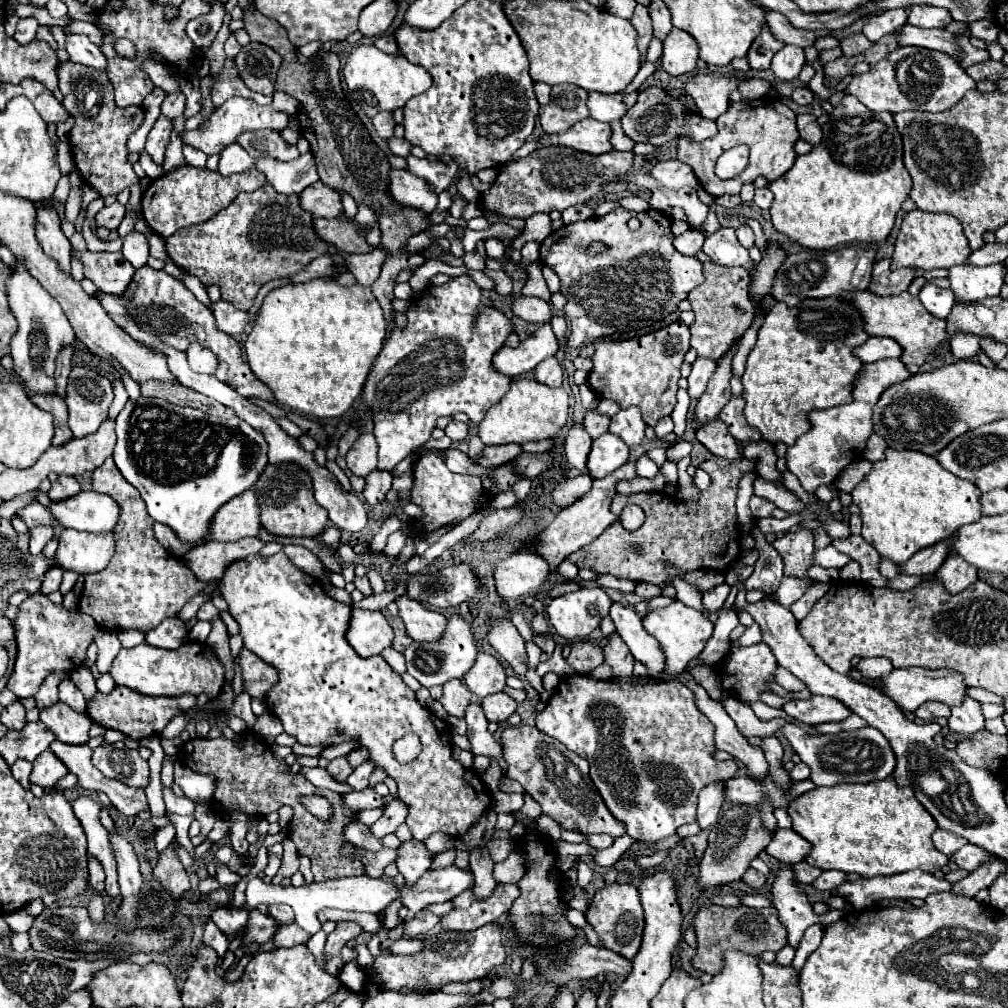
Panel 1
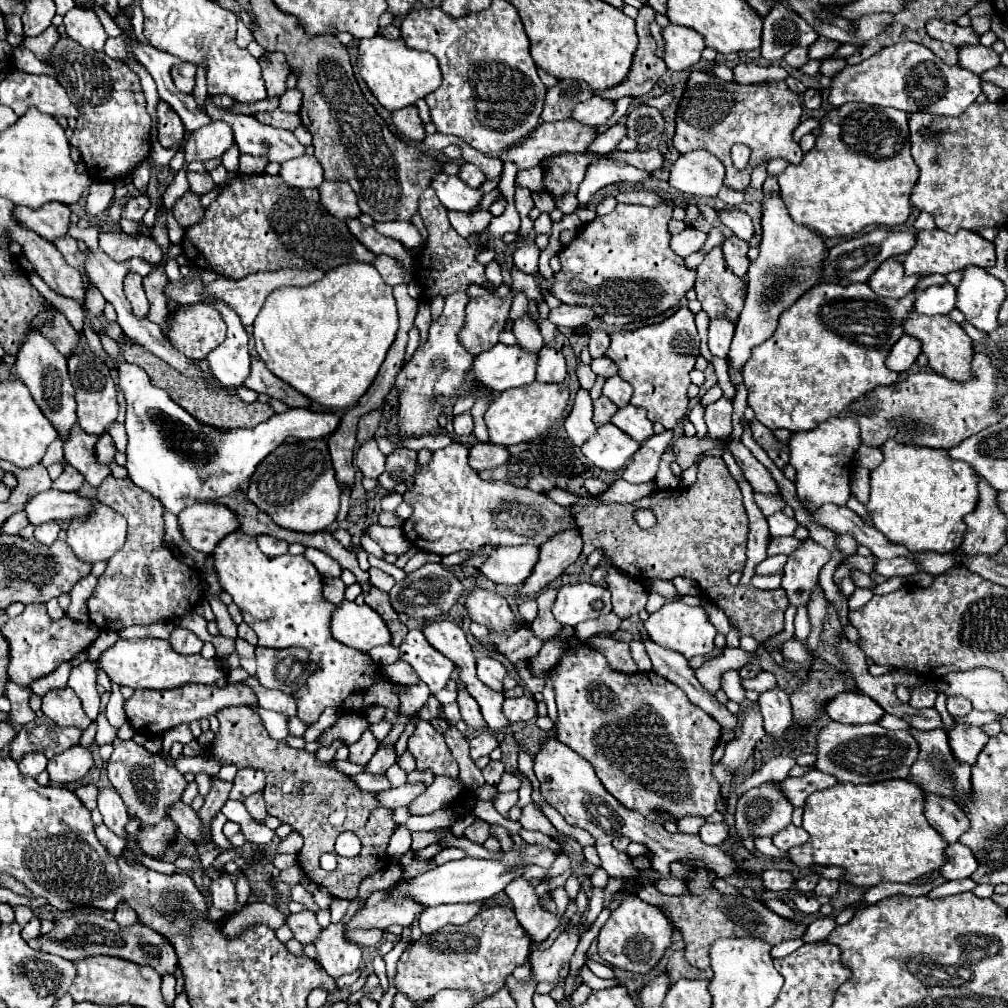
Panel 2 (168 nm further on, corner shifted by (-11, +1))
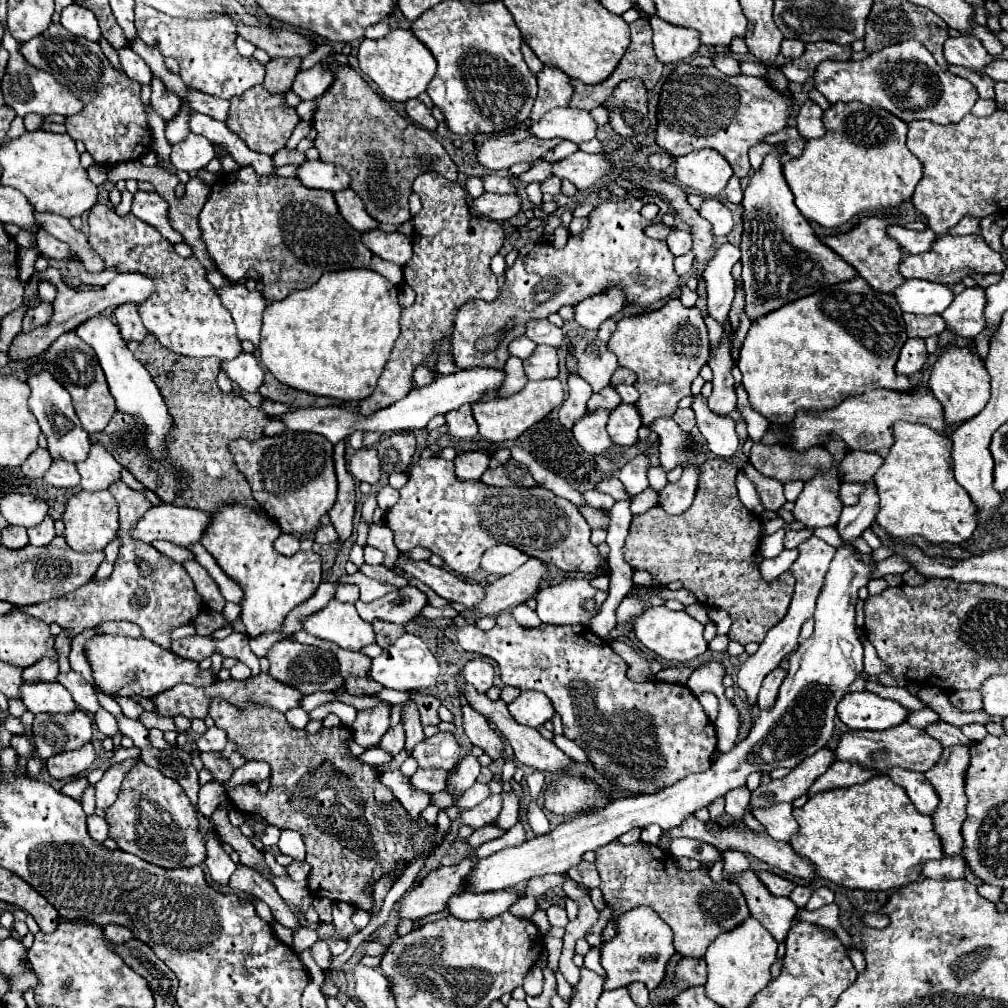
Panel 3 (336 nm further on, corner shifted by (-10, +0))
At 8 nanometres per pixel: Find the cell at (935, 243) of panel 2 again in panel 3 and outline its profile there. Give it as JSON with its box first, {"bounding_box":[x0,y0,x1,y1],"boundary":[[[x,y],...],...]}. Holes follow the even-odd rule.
{"bounding_box":[900,234,1006,284],"boundary":[[[970,234],[970,236],[942,236],[934,242],[930,252],[908,256],[900,262],[900,274],[904,278],[918,278],[918,280],[928,280],[936,284],[958,284],[962,282],[964,276],[972,274],[990,274],[990,272],[1004,272],[1006,264],[1002,256],[992,250],[980,234]]]}

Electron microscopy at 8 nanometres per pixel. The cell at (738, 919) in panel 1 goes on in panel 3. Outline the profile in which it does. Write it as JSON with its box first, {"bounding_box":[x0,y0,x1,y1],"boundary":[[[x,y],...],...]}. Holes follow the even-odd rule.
{"bounding_box":[596,840,750,958],"boundary":[[[638,840],[628,846],[622,842],[616,842],[616,844],[608,844],[604,848],[598,848],[596,850],[596,868],[598,868],[600,880],[602,880],[598,888],[602,890],[602,898],[604,898],[606,906],[612,910],[608,926],[602,930],[602,942],[608,942],[616,936],[616,918],[620,914],[624,914],[636,906],[648,906],[648,908],[656,910],[656,914],[672,928],[674,948],[678,954],[690,956],[690,958],[702,958],[706,948],[718,934],[732,930],[734,926],[738,926],[742,920],[746,920],[750,916],[746,900],[736,884],[732,884],[728,880],[714,882],[706,868],[684,872],[676,866],[676,860],[668,850],[662,850],[660,846],[654,846],[654,844],[644,844]]]}

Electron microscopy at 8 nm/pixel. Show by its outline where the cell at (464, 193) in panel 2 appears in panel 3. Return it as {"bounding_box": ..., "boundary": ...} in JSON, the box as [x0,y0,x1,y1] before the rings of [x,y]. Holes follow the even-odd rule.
{"bounding_box":[472,192,520,222],"boundary":[[[484,192],[478,200],[472,202],[472,208],[480,216],[486,216],[486,218],[492,218],[498,222],[508,222],[520,210],[520,196],[504,196],[504,194]]]}

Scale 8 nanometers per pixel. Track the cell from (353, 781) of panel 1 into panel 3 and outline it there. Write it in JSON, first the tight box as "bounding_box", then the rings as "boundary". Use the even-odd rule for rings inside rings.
{"bounding_box":[380,722,406,756],"boundary":[[[400,722],[384,734],[384,738],[380,740],[380,748],[390,752],[392,756],[396,756],[404,748],[404,740],[406,740],[406,732],[404,732],[404,726]]]}

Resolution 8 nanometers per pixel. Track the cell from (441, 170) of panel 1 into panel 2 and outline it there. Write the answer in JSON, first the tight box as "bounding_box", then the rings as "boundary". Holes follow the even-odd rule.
{"bounding_box":[459,163,485,187],"boundary":[[[461,163],[459,179],[465,181],[469,187],[479,187],[479,185],[485,181],[485,175],[481,173],[479,167],[475,167],[475,165],[471,165],[471,163]]]}

